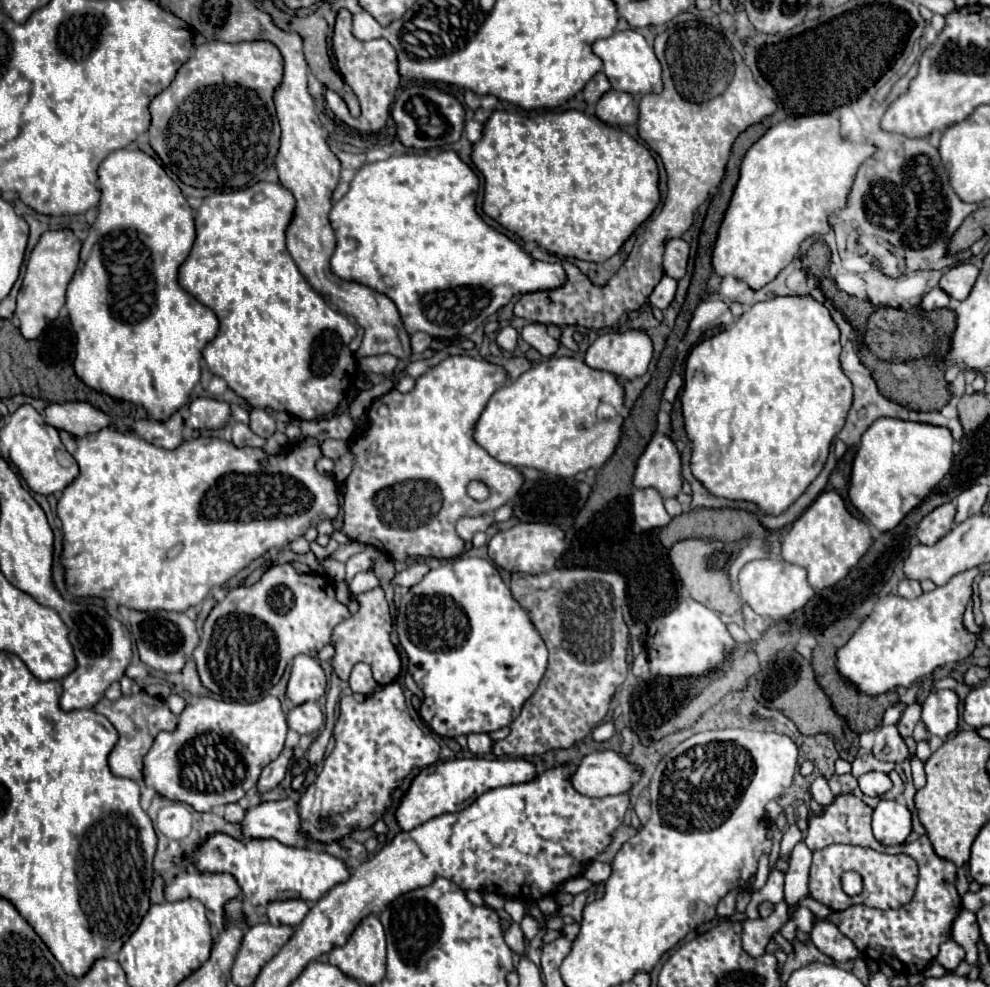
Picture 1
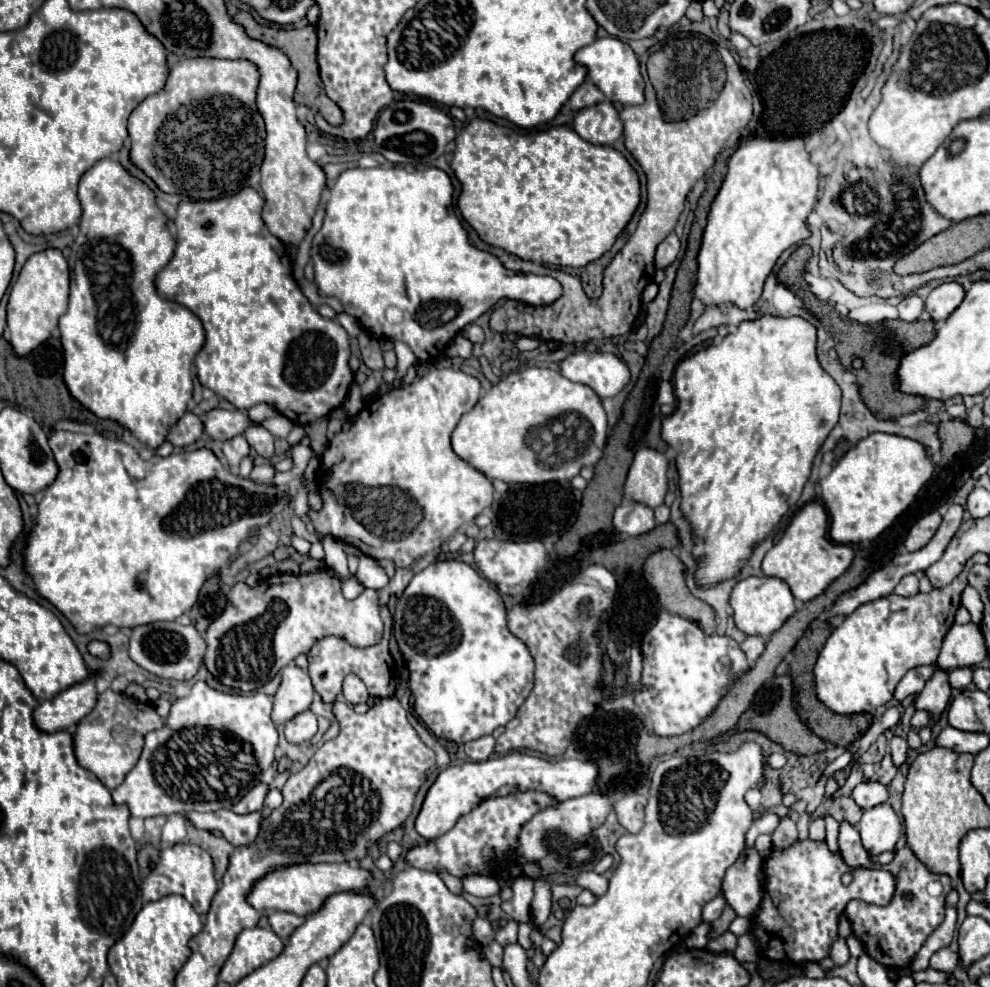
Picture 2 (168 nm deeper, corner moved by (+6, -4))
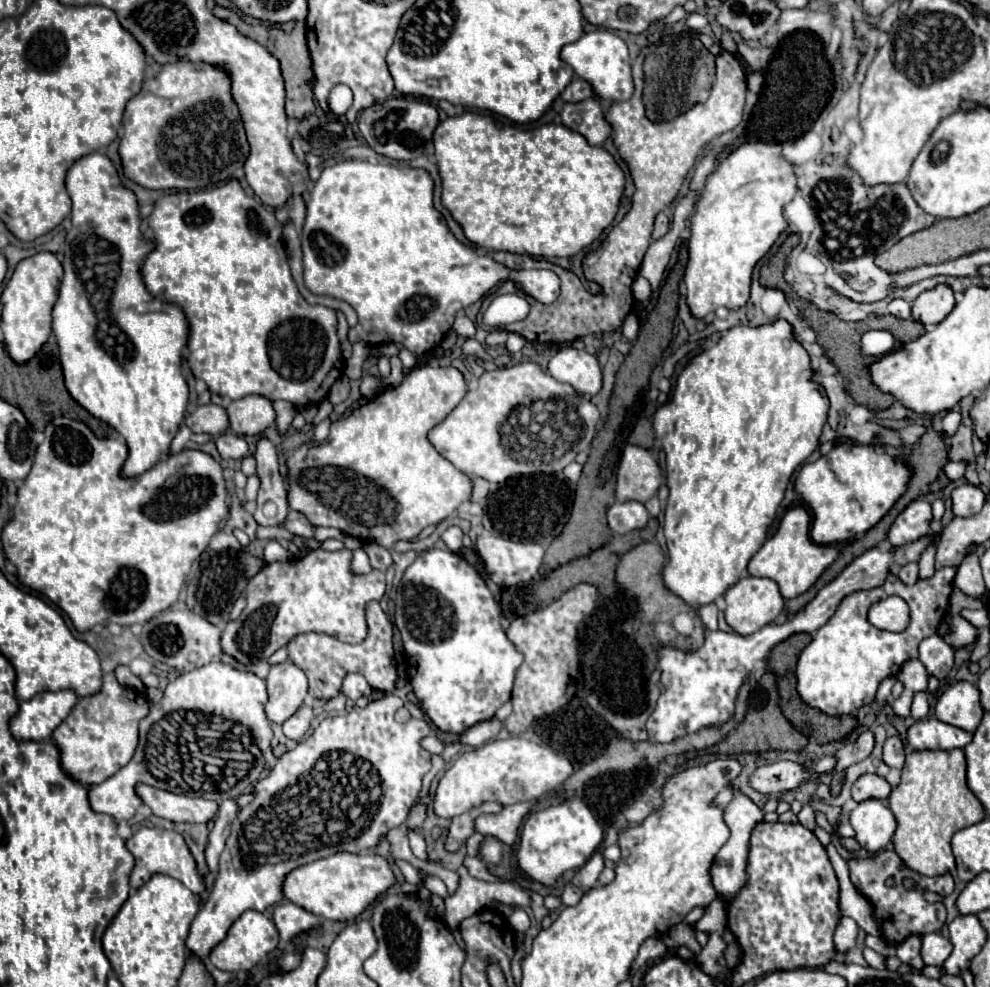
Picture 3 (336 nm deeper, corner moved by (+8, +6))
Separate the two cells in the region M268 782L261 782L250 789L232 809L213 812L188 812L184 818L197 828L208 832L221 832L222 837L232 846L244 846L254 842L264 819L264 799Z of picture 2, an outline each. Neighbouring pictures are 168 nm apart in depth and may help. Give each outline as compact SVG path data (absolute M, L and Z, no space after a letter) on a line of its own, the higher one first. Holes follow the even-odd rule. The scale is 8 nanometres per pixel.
M261 782L250 789L241 800L239 800L231 809L236 814L245 815L246 813L261 811L264 812L264 799L267 796L268 782Z
M220 809L203 813L192 811L183 816L197 830L218 830L226 841L237 847L254 842L264 819L264 812L256 811L241 815L232 812L231 809Z

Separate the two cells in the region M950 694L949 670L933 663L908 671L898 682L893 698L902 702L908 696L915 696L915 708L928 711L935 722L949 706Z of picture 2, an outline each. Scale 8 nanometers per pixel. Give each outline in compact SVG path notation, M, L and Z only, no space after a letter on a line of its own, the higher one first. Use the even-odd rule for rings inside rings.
M933 663L934 673L926 680L926 685L915 695L915 708L930 713L932 722L938 721L944 710L949 706L951 687L949 670L944 670Z
M933 665L912 668L898 682L897 688L894 690L893 698L897 702L902 702L908 696L919 694L922 688L924 688L924 685L926 685L926 680L929 680L930 676L934 673L934 668Z

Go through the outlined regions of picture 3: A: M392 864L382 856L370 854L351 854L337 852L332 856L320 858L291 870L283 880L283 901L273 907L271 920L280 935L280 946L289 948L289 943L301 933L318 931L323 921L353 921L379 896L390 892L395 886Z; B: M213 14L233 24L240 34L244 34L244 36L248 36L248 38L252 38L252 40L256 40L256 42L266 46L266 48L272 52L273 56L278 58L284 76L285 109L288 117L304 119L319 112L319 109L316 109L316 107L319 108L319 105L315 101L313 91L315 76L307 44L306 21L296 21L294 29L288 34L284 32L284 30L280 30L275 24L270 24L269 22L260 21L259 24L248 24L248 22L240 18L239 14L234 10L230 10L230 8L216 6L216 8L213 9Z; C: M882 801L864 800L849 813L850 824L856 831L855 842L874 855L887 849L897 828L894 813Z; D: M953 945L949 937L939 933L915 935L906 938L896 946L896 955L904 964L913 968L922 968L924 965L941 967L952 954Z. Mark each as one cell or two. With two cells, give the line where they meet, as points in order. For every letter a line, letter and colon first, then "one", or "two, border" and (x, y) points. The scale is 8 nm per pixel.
A: two, border (284, 898), (311, 911), (323, 920)
B: one
C: one
D: two, border (921, 936), (920, 955), (924, 964)

